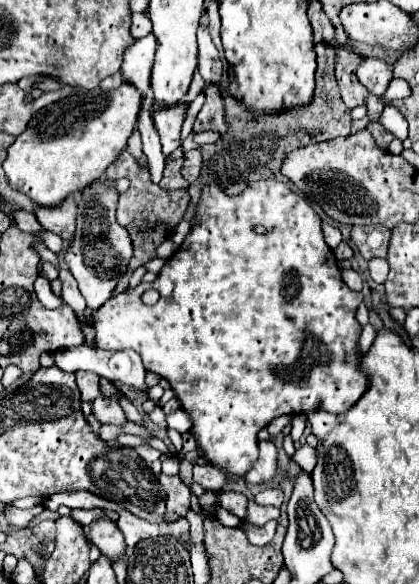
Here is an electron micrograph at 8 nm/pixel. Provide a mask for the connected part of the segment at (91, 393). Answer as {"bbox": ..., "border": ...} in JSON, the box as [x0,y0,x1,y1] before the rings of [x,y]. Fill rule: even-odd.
{"bbox":[75,371,99,401],"border":[[[77,371],[75,377],[81,391],[81,401],[93,401],[99,395],[99,375],[91,371]]]}

